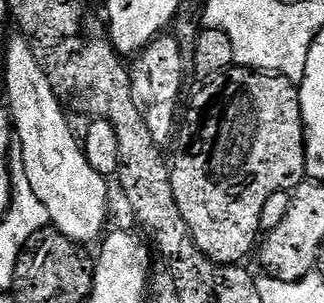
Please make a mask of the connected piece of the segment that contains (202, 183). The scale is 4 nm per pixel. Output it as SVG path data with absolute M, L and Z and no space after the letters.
M234 67L228 69L219 76L206 80L205 85L193 97L193 102L189 105L189 114L184 114L183 128L179 133L182 145L178 147L177 154L171 157L171 172L173 174L173 194L175 203L179 203L179 211L187 223L187 227L193 236L193 242L218 265L235 265L244 262L244 257L254 252L259 241L259 234L262 232L261 216L263 206L267 204L267 199L276 193L289 193L297 188L302 181L306 180L305 171L305 124L301 118L301 95L298 86L290 83L286 77L279 77L264 71L254 71L244 67Z

